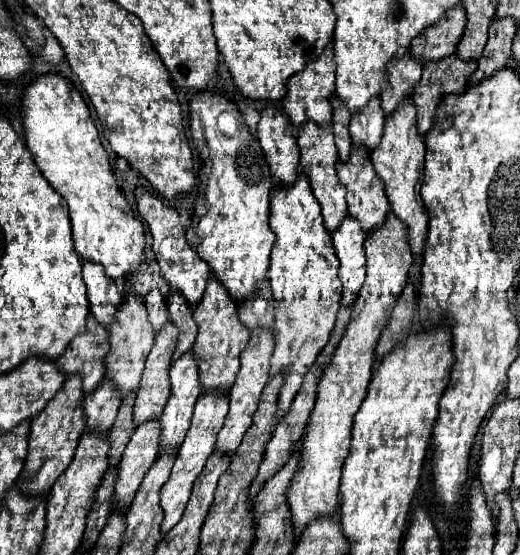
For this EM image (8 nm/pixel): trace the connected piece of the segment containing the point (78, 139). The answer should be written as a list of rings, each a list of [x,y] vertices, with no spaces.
[[[50,72],[50,74],[42,74],[40,78],[36,78],[24,90],[22,108],[24,108],[22,128],[24,128],[26,146],[32,152],[34,162],[42,170],[44,178],[68,202],[70,222],[72,222],[72,240],[74,240],[76,252],[86,260],[94,260],[94,262],[102,264],[106,270],[106,276],[112,280],[128,276],[130,272],[136,272],[138,266],[142,264],[142,256],[144,256],[144,244],[146,244],[144,226],[140,220],[134,218],[130,204],[126,202],[124,194],[120,192],[120,188],[114,180],[114,172],[112,172],[108,154],[102,148],[98,128],[96,128],[94,120],[90,118],[90,110],[82,98],[82,94],[74,88],[74,84],[68,78],[62,78],[60,74]]]

